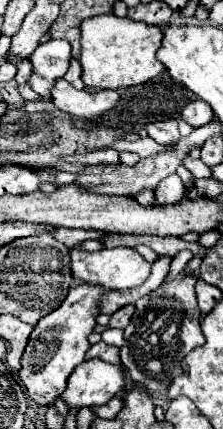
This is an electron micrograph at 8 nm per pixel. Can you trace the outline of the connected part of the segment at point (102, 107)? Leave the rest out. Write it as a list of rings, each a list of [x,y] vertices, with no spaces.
[[[58,78],[52,90],[54,106],[76,118],[96,118],[114,108],[118,100],[120,96],[116,94],[116,90],[100,90],[100,92],[76,90],[64,78]]]

